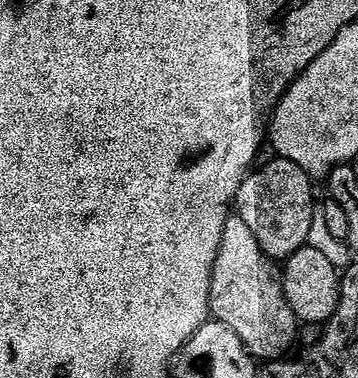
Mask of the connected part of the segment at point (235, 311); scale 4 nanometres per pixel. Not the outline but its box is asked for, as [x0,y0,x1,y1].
[209,214,299,353]

